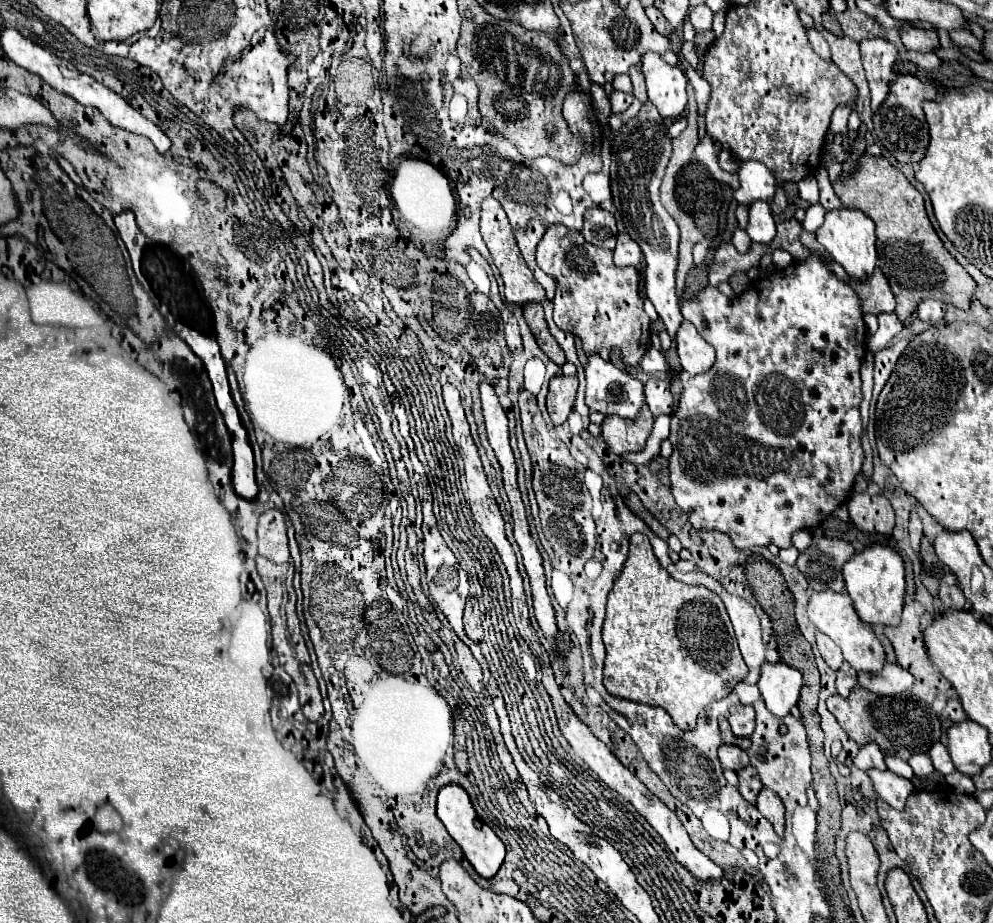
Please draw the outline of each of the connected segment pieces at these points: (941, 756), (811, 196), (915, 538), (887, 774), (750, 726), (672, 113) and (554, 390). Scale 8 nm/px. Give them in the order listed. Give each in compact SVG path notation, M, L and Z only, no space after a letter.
M940 741L932 745L930 757L932 757L932 763L934 763L936 771L940 771L940 773L944 773L944 775L948 775L948 773L952 773L952 771L956 769L954 763L952 763L952 757L950 757L950 753L948 753L948 747L942 745Z
M808 175L797 183L800 197L811 205L819 202L819 187L816 179Z
M912 511L912 519L910 519L910 525L908 525L908 533L910 533L912 549L918 551L920 549L920 539L922 539L922 523L920 523L916 511Z
M870 769L868 771L872 783L874 783L874 789L878 793L880 799L884 799L888 805L892 805L894 809L902 811L904 803L906 803L906 797L912 793L914 785L910 779L904 779L892 771L878 771L878 769Z
M736 703L730 707L730 717L728 723L734 731L736 737L750 737L754 731L754 707L752 705L742 705Z
M658 53L642 57L648 99L656 105L662 117L678 119L686 109L686 77L678 67L670 67Z
M556 375L550 379L546 407L554 425L562 425L568 419L576 401L576 391L578 391L578 377Z

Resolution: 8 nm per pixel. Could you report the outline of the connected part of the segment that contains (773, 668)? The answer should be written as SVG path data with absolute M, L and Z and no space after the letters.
M782 661L764 663L758 687L768 711L774 713L776 717L784 717L798 701L798 693L802 687L802 673Z

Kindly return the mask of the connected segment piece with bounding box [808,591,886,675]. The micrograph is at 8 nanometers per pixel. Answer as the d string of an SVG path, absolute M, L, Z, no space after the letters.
M820 591L820 593L812 593L810 603L808 603L808 617L810 621L816 625L816 629L820 629L822 633L826 633L844 653L844 659L860 673L880 673L884 663L886 663L886 653L882 643L878 641L872 625L866 625L864 621L860 621L850 595L844 593L830 593L830 591Z

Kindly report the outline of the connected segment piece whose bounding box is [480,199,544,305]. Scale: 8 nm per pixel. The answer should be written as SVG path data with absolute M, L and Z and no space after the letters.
M484 199L482 201L482 217L480 217L480 231L482 231L482 239L486 243L486 247L492 253L494 265L498 267L502 281L504 281L504 297L506 303L514 303L514 305L524 305L524 303L542 303L544 301L544 289L542 285L534 279L532 271L526 267L526 261L522 261L520 249L516 245L512 227L508 223L508 217L502 209L502 205L496 199Z

